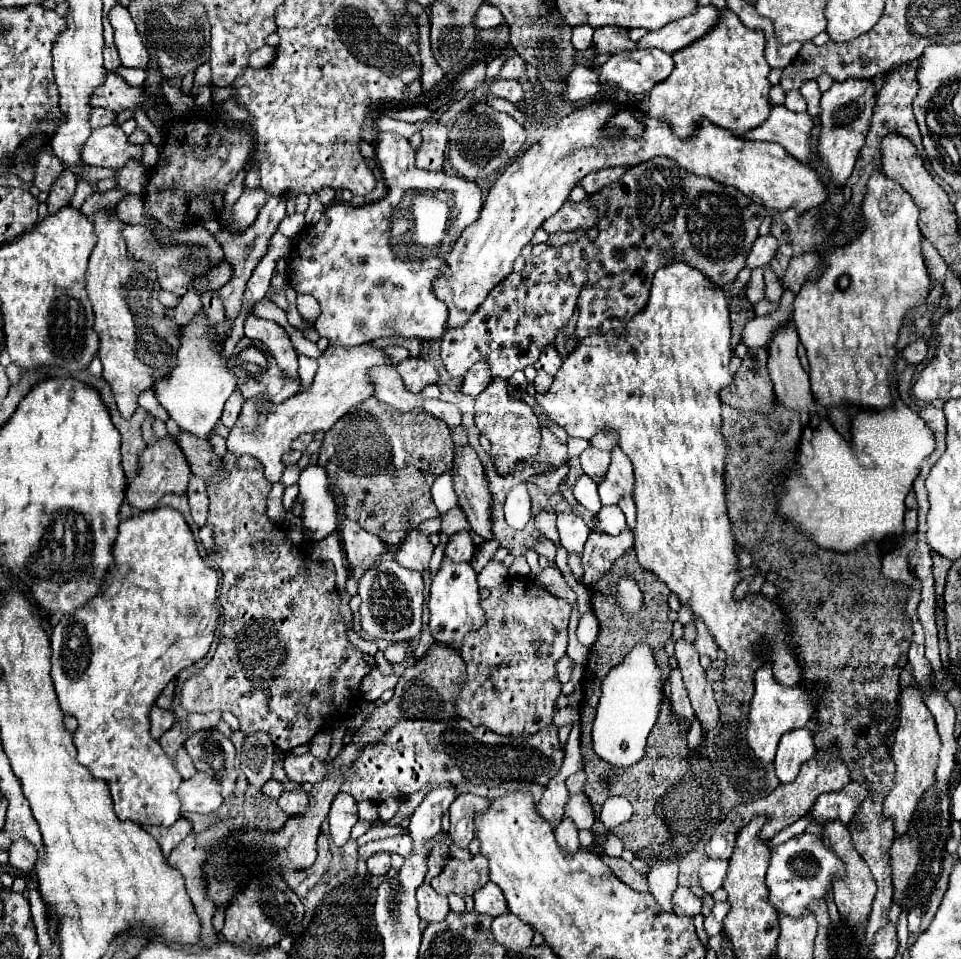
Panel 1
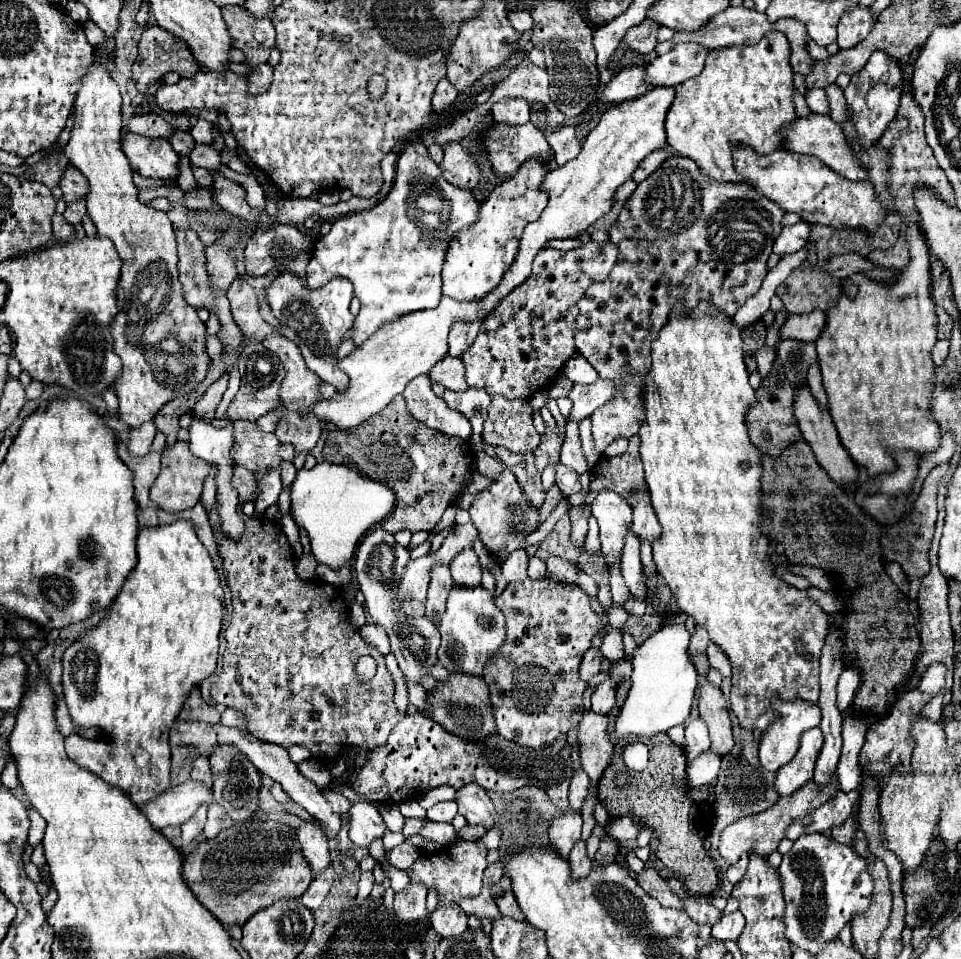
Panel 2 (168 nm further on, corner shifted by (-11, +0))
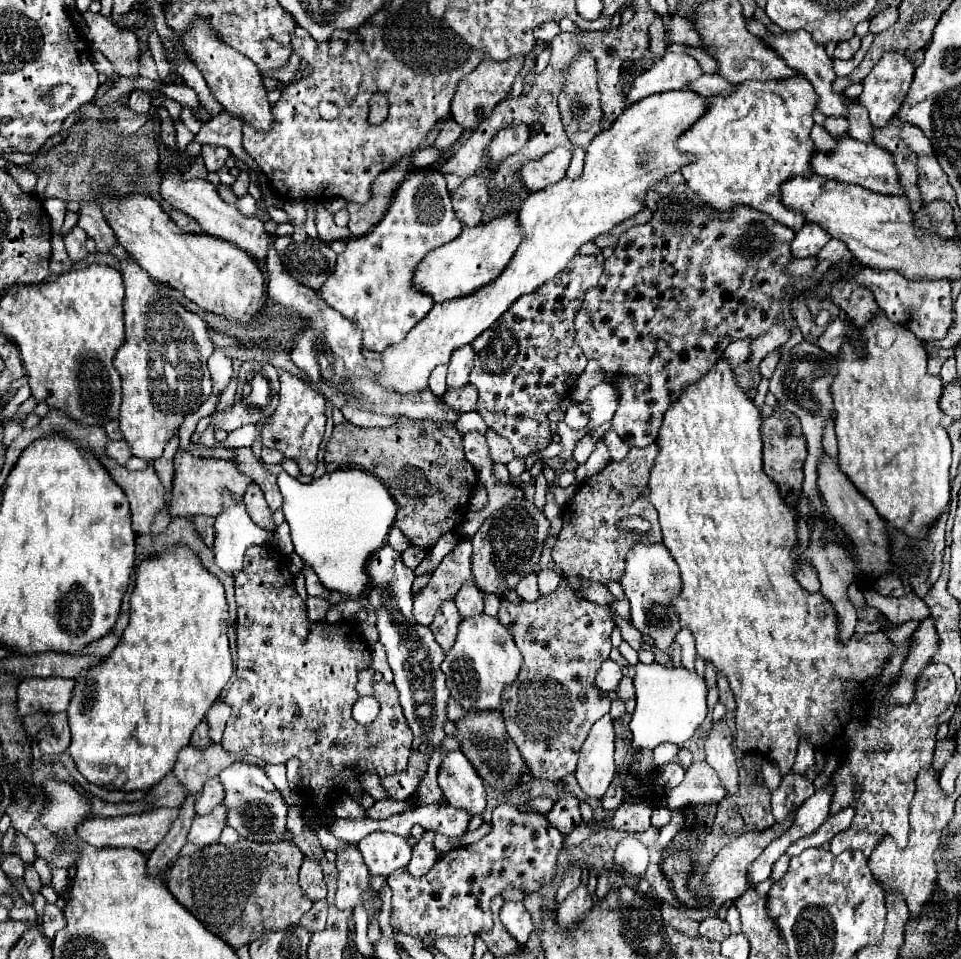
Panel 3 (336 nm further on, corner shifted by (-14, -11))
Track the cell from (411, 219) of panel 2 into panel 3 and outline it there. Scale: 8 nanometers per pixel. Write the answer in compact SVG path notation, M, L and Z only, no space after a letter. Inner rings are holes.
M434 168L414 170L402 182L382 222L370 234L346 242L336 270L318 294L362 330L362 346L366 350L382 352L386 346L404 340L434 304L428 294L412 288L416 264L430 250L454 240L462 228L462 222L452 210L444 174Z

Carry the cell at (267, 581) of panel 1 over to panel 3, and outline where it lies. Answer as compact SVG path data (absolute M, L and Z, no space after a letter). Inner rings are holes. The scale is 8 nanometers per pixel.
M250 546L244 556L244 568L236 574L236 604L238 604L238 664L236 682L226 694L226 704L232 708L232 718L224 730L222 746L228 752L256 756L268 764L282 764L290 758L300 760L300 792L314 810L324 810L338 802L346 780L358 778L364 772L376 772L380 778L404 770L410 758L412 732L406 730L406 718L398 702L398 690L386 682L380 672L374 674L374 697L380 702L378 718L362 726L352 718L352 706L358 698L358 672L370 668L370 648L360 636L344 624L310 622L302 598L294 592L292 574L286 556L270 552L266 546Z

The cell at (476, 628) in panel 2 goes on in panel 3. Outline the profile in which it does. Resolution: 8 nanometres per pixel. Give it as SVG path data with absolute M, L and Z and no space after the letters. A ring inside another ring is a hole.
M480 614L460 622L456 644L442 662L450 696L468 712L500 710L502 692L518 678L522 666L522 654L510 638L508 628L502 628L498 618Z

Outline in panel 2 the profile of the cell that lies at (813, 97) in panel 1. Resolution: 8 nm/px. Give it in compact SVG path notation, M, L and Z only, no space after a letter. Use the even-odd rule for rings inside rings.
M831 85L831 87L825 87L823 89L825 95L827 95L827 101L829 101L829 107L831 107L831 113L829 117L837 123L843 123L847 121L847 103L845 103L845 97L843 97L843 91L837 87L837 85Z

